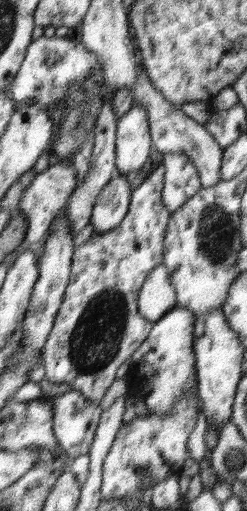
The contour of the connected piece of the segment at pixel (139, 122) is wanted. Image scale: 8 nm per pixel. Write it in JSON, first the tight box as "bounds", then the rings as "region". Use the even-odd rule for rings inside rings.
{"bounds":[115,105,152,179],"region":[[[132,105],[117,122],[115,136],[115,163],[117,169],[132,179],[144,166],[152,144],[148,132],[149,115],[142,105]]]}

